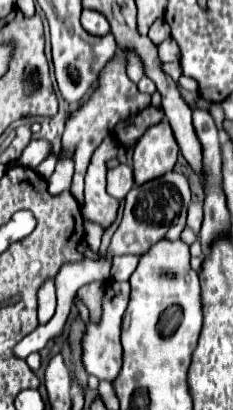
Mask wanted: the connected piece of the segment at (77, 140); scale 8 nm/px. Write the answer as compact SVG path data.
M120 52L114 54L114 58L102 68L102 72L98 76L98 86L90 94L88 102L78 106L76 110L72 110L70 116L66 118L62 148L72 150L72 158L74 158L74 164L76 164L74 182L78 184L78 193L74 193L73 197L79 204L84 202L84 174L86 174L86 168L90 164L92 152L100 146L100 142L110 134L110 130L114 130L114 126L120 120L136 116L148 104L150 104L150 96L142 94L126 74L126 54L120 54Z

